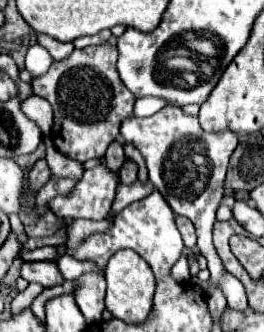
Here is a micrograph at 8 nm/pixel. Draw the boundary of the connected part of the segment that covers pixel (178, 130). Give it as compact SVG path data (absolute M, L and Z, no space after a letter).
M164 107L146 119L126 117L120 125L120 137L124 139L124 143L132 143L138 147L138 151L146 159L150 183L162 193L172 211L178 215L186 215L194 223L198 235L198 249L206 257L210 271L210 279L206 283L194 281L196 287L204 293L208 293L210 287L218 287L228 299L228 307L244 311L248 307L244 285L222 267L222 261L218 259L212 243L212 225L216 221L216 211L224 195L228 159L238 145L236 133L206 133L198 125L198 117L184 115L180 107Z

